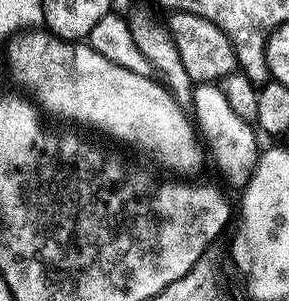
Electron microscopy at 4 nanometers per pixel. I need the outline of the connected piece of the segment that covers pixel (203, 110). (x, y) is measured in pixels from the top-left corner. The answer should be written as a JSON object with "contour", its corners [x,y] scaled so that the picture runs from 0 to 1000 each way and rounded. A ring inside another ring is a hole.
{"contour":[[[689,276],[668,292],[664,312],[671,319],[664,395],[692,439],[696,472],[723,525],[727,515],[740,525],[744,561],[768,578],[768,595],[789,618],[848,625],[879,575],[879,555],[893,545],[900,512],[893,462],[879,452],[882,425],[806,372],[775,326],[775,309],[744,279]]]}

